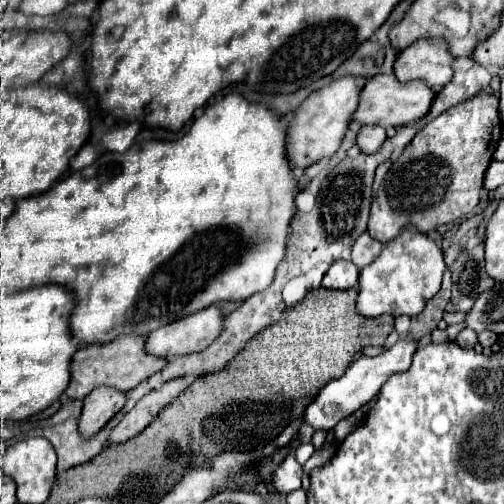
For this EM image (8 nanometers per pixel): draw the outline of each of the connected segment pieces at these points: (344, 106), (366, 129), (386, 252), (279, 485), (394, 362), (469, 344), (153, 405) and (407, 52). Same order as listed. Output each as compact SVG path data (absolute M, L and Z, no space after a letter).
M344 76L334 80L332 84L312 92L294 112L294 118L288 124L288 142L286 142L286 156L294 168L308 168L322 158L330 158L338 148L350 124L350 116L358 106L362 80L354 76Z
M362 126L356 136L356 144L364 154L376 152L384 140L386 140L386 132L380 126Z
M414 226L402 228L396 240L384 244L380 256L360 270L360 286L356 298L356 310L362 316L376 318L382 314L392 316L416 316L422 312L426 302L440 290L446 264L442 250L426 234Z
M288 454L282 464L272 474L272 486L280 494L288 494L302 486L302 466L296 462L294 454Z
M404 338L404 340L398 340L390 350L386 350L384 354L380 354L380 356L376 356L376 358L362 356L362 358L354 360L338 380L328 382L328 384L318 392L318 396L308 404L308 408L304 410L304 424L300 426L296 440L302 442L302 444L306 444L306 442L312 440L312 434L314 434L316 430L332 430L342 418L348 418L348 416L354 414L360 406L368 404L368 402L378 394L378 390L382 388L382 384L384 384L392 374L398 374L398 372L408 370L410 362L412 362L412 356L414 356L414 352L416 352L416 346L418 346L418 342L414 342L412 338Z
M464 328L464 330L456 336L456 344L460 344L462 348L474 348L476 342L478 342L476 332L474 332L474 330L468 330L468 328Z
M174 378L162 384L162 388L146 394L112 430L110 442L126 442L134 438L136 434L140 434L158 416L158 412L170 402L174 402L188 386L190 384L186 378Z
M420 38L400 50L394 62L398 82L422 80L434 92L442 90L452 78L452 60L442 38Z

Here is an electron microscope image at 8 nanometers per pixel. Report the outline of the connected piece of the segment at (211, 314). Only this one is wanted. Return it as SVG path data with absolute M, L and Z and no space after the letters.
M208 306L204 310L198 310L196 314L190 314L188 318L182 318L180 322L172 322L168 326L162 326L160 330L154 330L146 338L144 348L148 354L158 358L200 352L220 334L222 318L224 316L220 308Z

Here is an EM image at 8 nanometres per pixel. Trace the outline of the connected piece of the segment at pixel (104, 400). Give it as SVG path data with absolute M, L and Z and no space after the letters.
M106 386L92 390L84 398L82 416L78 422L80 434L84 438L92 438L94 434L98 434L108 424L108 420L122 410L124 402L126 402L126 394L120 394Z

